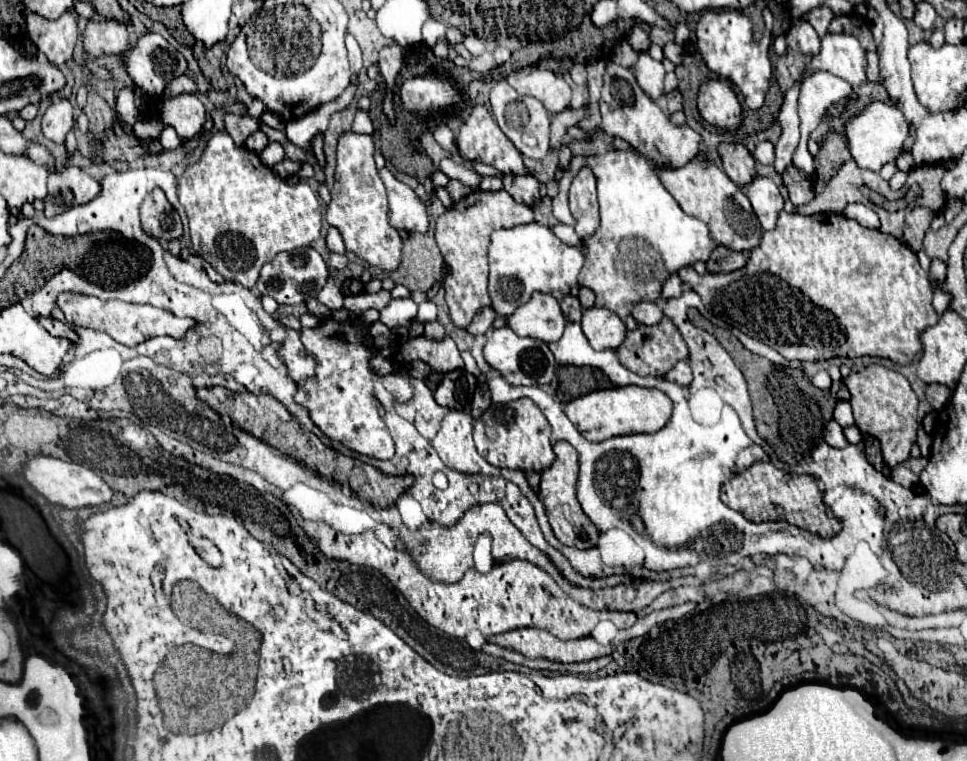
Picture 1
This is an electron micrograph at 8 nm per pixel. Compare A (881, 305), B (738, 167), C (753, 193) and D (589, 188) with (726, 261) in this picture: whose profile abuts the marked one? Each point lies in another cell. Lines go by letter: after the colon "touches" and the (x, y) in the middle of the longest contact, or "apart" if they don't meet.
A: touches (729, 271)
B: apart
C: apart
D: apart

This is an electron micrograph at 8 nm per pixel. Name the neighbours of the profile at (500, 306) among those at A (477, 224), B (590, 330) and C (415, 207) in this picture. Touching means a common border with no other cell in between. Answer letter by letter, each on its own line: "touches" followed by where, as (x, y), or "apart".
A: touches (488, 254)
B: apart
C: apart

